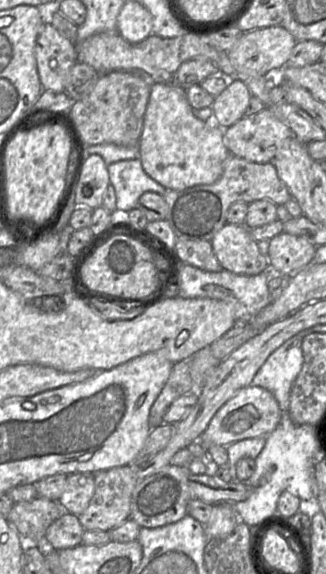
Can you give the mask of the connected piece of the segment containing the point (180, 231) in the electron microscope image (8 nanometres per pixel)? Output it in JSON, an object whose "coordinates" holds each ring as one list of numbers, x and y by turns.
{"coordinates":[[229,154,223,163,221,176,214,183,195,185,184,190,166,189,163,198,167,204,166,220,177,238,211,241,227,224,227,212,234,202,249,204,267,199,276,205,283,205,291,198,291,194,272,162,256,163]]}

